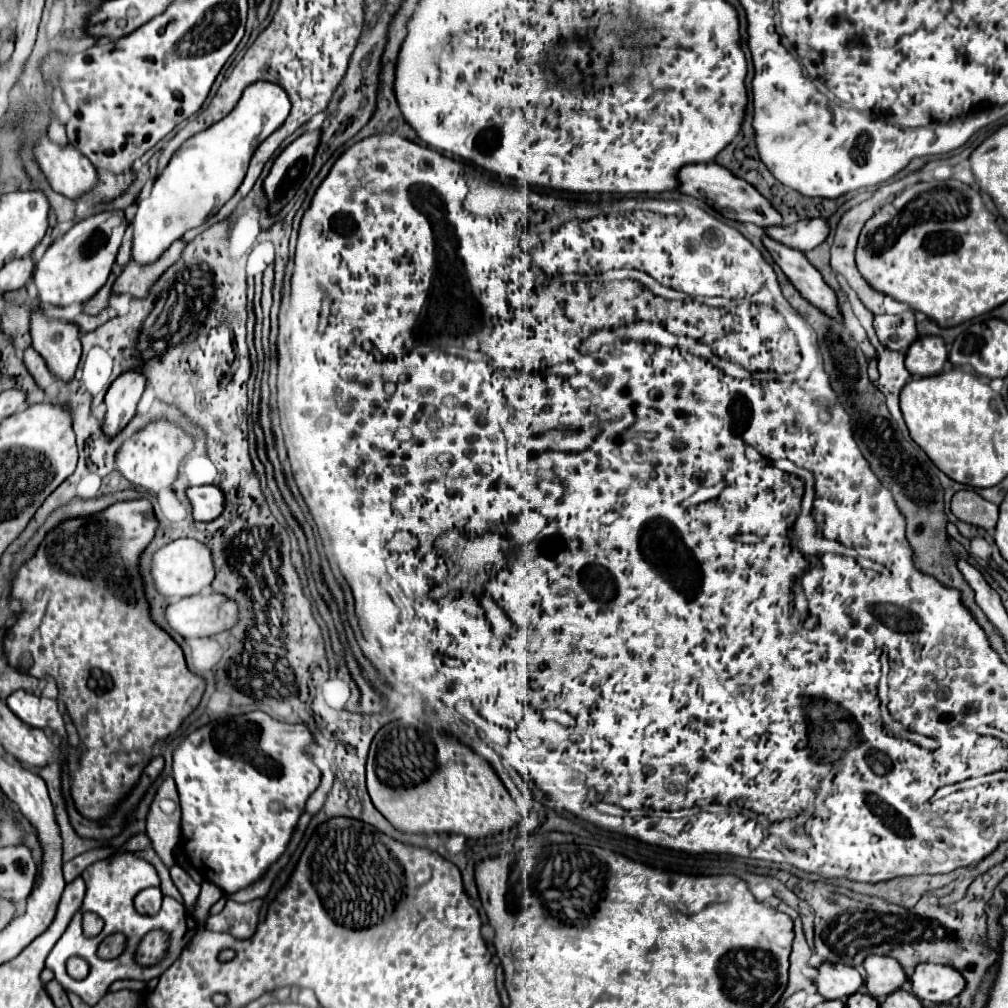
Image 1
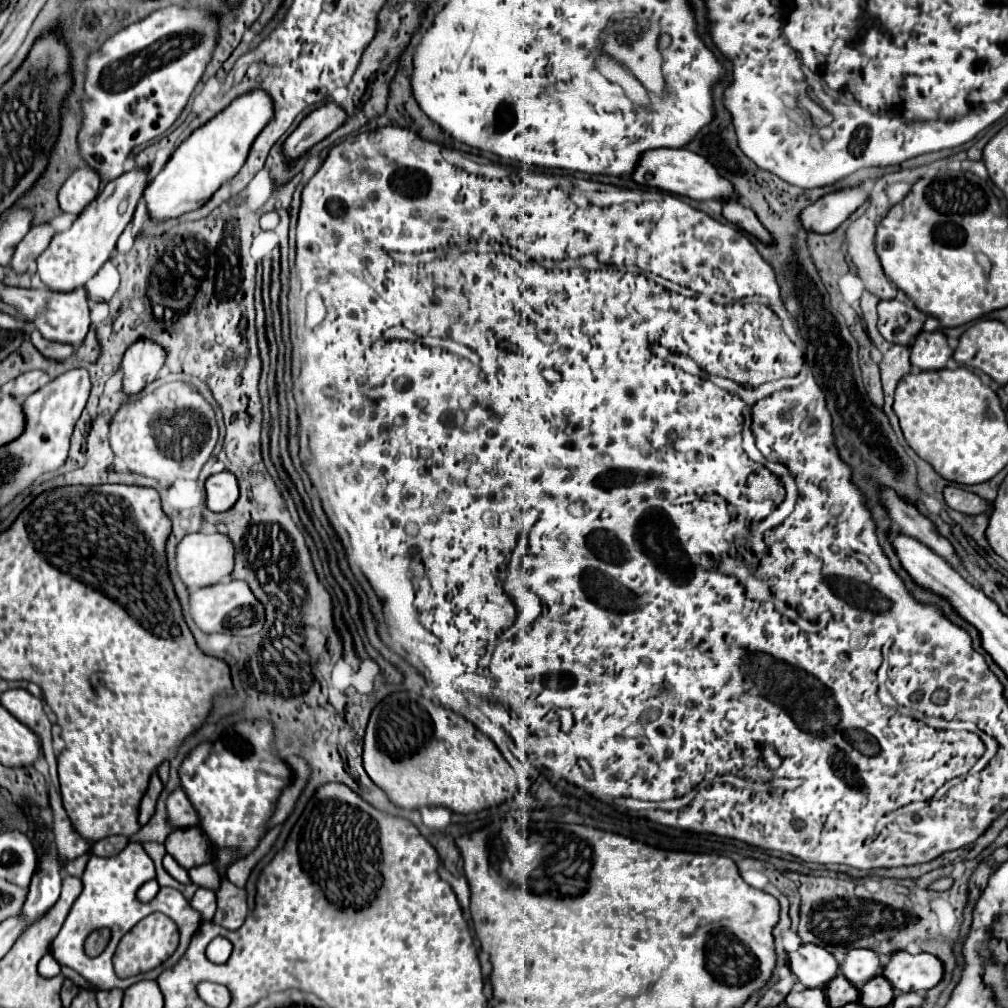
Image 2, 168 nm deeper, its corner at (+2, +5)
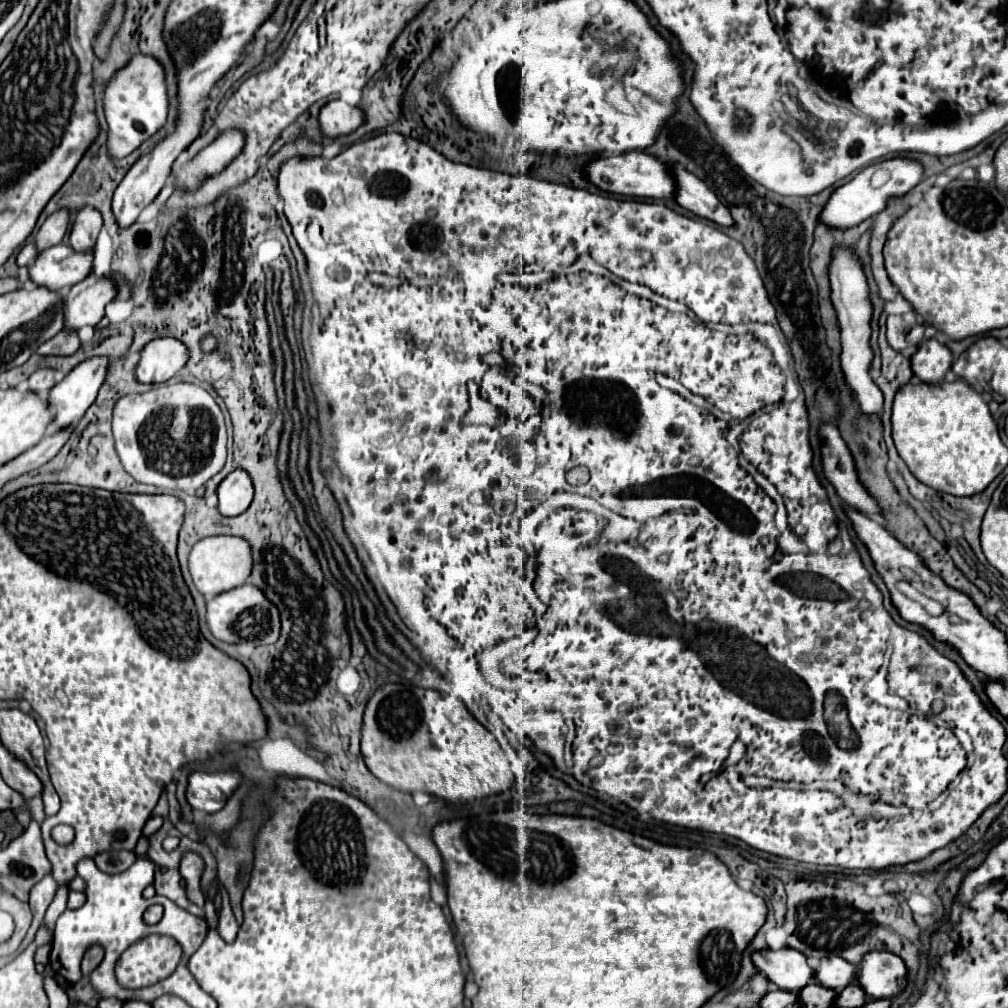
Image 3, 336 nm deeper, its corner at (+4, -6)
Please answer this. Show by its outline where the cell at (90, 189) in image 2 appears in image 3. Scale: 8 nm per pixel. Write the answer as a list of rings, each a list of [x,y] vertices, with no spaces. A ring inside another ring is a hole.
[[[86,206],[78,212],[76,222],[70,232],[70,246],[76,252],[90,252],[102,230],[102,216],[98,210]]]

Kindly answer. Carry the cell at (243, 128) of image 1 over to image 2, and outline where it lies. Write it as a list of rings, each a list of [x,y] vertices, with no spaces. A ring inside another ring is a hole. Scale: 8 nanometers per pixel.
[[[248,91],[236,97],[224,111],[212,117],[204,127],[198,127],[186,137],[168,159],[166,167],[148,183],[144,201],[150,221],[164,223],[178,219],[188,211],[200,209],[226,181],[230,181],[244,165],[248,151],[260,131],[274,117],[274,101],[266,91]]]

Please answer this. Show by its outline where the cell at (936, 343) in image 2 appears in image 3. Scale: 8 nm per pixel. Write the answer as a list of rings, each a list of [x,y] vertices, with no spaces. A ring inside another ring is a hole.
[[[936,338],[924,340],[924,342],[918,346],[916,354],[912,356],[912,370],[914,370],[914,374],[916,374],[922,382],[942,382],[942,380],[944,380],[944,374],[946,374],[946,370],[948,370],[950,366],[952,366],[952,352],[948,350],[948,346],[940,344]]]

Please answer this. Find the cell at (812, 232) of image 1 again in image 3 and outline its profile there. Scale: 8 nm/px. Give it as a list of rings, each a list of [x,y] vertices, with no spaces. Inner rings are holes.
[[[890,158],[878,164],[872,164],[864,170],[860,170],[850,182],[834,190],[830,196],[826,208],[820,214],[820,222],[832,226],[832,228],[850,228],[860,224],[866,218],[872,218],[874,214],[882,212],[892,198],[906,196],[914,186],[918,186],[924,178],[924,166],[918,160],[912,158]]]

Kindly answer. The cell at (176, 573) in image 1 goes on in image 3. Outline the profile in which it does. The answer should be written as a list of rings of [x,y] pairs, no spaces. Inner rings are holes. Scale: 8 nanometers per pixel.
[[[208,536],[200,540],[190,552],[190,574],[196,588],[204,596],[222,594],[236,586],[242,586],[250,578],[250,544],[240,536]]]

